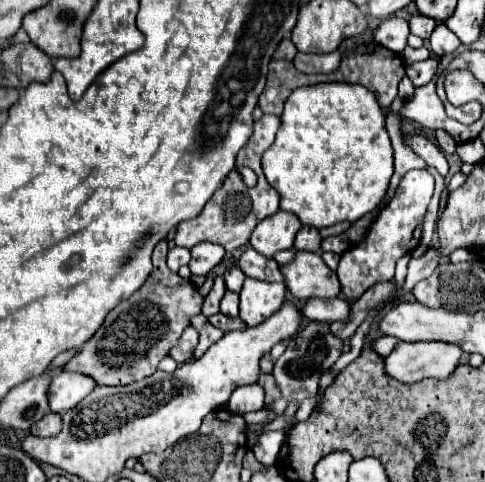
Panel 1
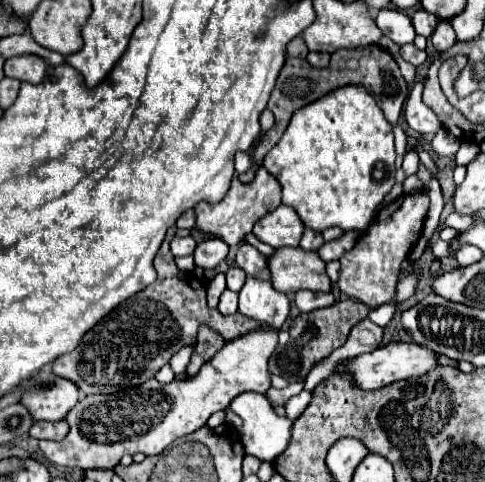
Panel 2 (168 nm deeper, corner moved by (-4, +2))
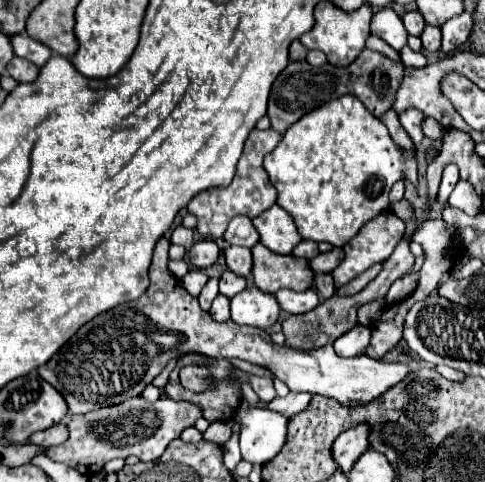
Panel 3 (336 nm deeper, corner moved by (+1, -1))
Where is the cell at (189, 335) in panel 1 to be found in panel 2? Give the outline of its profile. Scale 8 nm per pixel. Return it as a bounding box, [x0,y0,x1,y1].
[170,346,194,376]

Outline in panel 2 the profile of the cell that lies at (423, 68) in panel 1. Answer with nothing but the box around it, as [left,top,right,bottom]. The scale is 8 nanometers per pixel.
[404,84,442,136]

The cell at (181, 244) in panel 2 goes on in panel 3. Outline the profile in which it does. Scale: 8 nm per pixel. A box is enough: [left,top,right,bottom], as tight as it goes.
[171,227,193,249]

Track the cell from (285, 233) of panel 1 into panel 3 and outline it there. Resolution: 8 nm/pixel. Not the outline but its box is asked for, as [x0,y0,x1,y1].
[253,205,301,255]

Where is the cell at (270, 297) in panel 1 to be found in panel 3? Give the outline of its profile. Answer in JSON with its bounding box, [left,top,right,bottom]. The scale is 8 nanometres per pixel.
[231,285,279,329]

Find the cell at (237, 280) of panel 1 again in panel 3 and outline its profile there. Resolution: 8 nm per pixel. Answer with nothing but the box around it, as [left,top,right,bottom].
[219,271,247,297]

